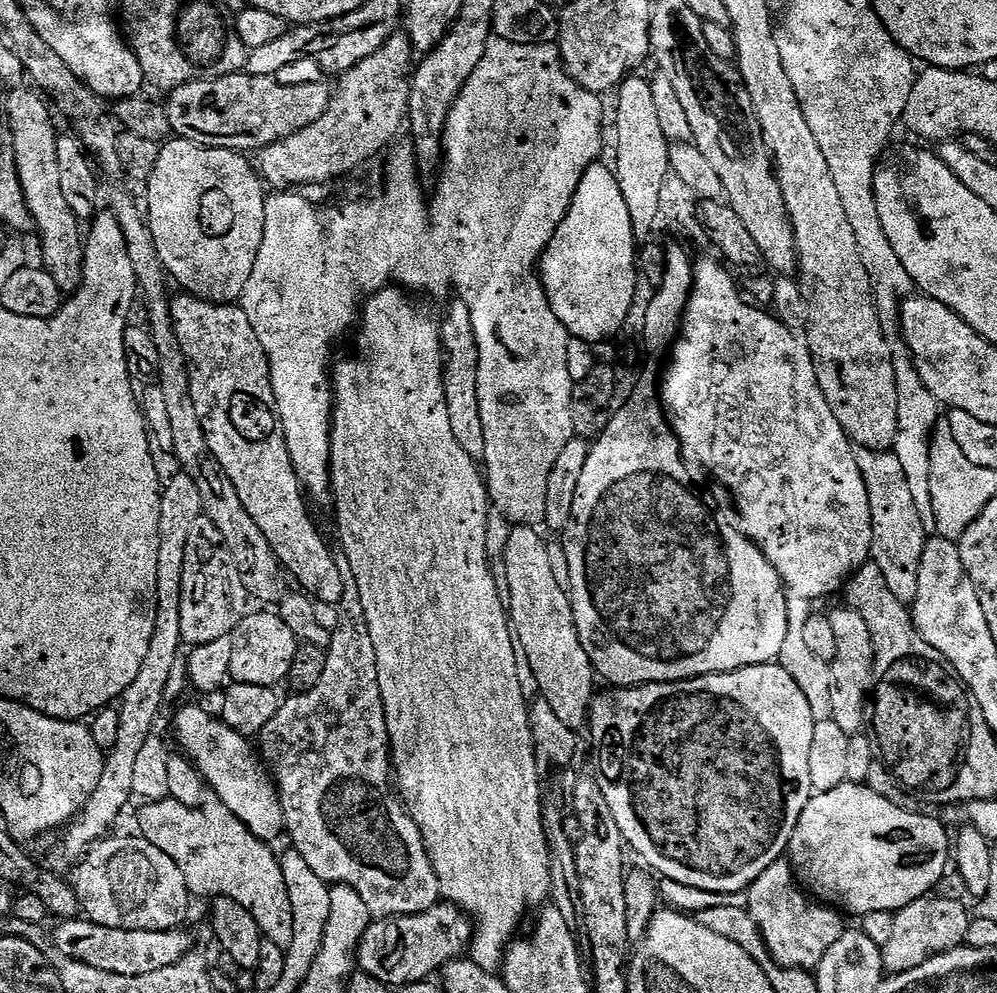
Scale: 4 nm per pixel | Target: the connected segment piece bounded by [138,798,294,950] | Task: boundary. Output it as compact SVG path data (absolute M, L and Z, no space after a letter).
M171 798L145 803L143 807L139 835L178 865L193 897L226 896L238 902L238 906L250 910L265 940L285 950L291 948L294 910L290 910L290 894L286 894L284 866L265 841L250 834L248 827L216 798L209 799L203 808L184 806Z

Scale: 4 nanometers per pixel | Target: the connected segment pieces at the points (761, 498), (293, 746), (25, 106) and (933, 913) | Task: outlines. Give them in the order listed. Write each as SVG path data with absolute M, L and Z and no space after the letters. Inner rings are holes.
M719 259L716 260L695 261L692 270L692 293L684 311L684 322L680 326L676 343L670 349L672 361L668 364L668 373L662 376L664 410L669 424L672 425L673 434L680 439L680 449L685 461L689 465L697 464L698 467L712 472L718 483L725 483L732 491L732 496L736 499L736 508L740 511L740 531L766 554L766 558L784 581L785 589L797 596L805 596L807 600L819 602L823 596L832 596L839 588L841 591L852 573L858 571L863 564L869 563L872 555L872 519L866 482L862 482L862 470L858 470L858 462L854 462L854 445L842 430L838 418L834 418L834 410L830 410L830 402L826 402L826 394L822 394L818 386L818 374L812 356L808 353L807 343L797 333L782 326L782 322L776 319L771 311L747 299L740 300L742 292L738 284L732 281L733 273Z
M337 547L335 553L338 570L342 574L342 598L334 608L336 624L334 623L332 628L332 641L326 649L328 657L326 658L326 670L322 670L322 682L318 682L318 686L314 686L308 692L292 694L296 696L290 697L289 700L285 699L281 703L278 714L274 714L274 718L270 718L270 722L260 731L258 748L262 753L265 765L275 779L276 787L280 789L287 839L292 839L289 840L291 847L296 848L298 854L302 854L302 858L306 858L310 870L314 870L314 874L318 874L318 878L322 878L330 886L346 884L354 890L358 890L358 894L362 894L362 900L366 902L366 906L370 906L373 917L416 915L441 903L440 883L436 877L434 866L430 862L430 854L426 850L422 834L394 787L394 769L388 742L388 727L384 717L382 694L378 690L378 658L374 658L374 642L370 639L370 630L366 626L366 614L362 610L362 594L358 594L358 582L354 578L354 570L350 570L350 558L346 558L346 550Z
M16 86L9 92L12 93L2 104L2 110L8 115L12 131L18 182L22 182L22 194L26 194L26 206L32 215L35 231L40 231L40 252L44 255L42 267L54 282L58 282L61 293L71 294L84 282L84 240L81 221L77 220L62 195L62 177L58 174L58 129L52 121L49 101L39 91Z
M929 894L920 900L910 902L910 906L897 912L894 918L894 930L882 950L885 973L899 974L906 970L914 970L922 966L922 962L938 954L961 947L966 938L970 919L970 913L965 904L963 899L951 901Z

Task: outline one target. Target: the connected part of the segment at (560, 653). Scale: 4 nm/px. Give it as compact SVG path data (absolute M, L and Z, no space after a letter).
M516 526L510 534L510 540L502 557L506 564L507 581L510 582L510 604L506 608L523 649L530 658L531 669L538 678L540 696L550 704L560 721L573 730L580 730L583 724L585 727L589 723L598 677L578 638L569 593L562 586L558 586L558 578L554 578L554 570L550 567L549 541L543 540L536 531L537 529L532 526Z

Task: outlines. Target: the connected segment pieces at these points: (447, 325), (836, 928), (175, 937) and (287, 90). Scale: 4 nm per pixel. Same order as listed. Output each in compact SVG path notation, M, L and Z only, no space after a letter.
M459 298L449 299L448 302L448 313L440 324L440 346L444 349L446 418L454 434L454 442L458 442L458 446L470 454L473 462L480 462L486 454L486 430L482 430L482 406L478 406L478 338L474 338L470 306Z
M787 859L775 860L747 889L748 908L760 925L760 933L773 961L785 968L820 967L822 958L846 931L845 917L837 909L813 898L798 883Z
M87 918L61 920L55 926L56 933L53 931L50 936L55 951L110 974L154 974L154 970L174 966L194 948L192 936L184 926L170 930L114 930L114 926L95 924Z
M237 74L234 76L227 76L226 78L218 78L217 80L195 80L194 82L186 82L182 86L172 89L166 96L166 107L168 109L168 117L170 118L172 131L179 139L189 140L190 142L201 144L202 146L210 146L211 148L229 148L231 152L243 152L245 154L259 153L261 148L270 146L274 142L278 142L290 134L294 134L298 130L310 126L310 122L322 118L322 114L326 114L326 110L332 101L333 89L331 87L327 88L324 84L283 84L282 81L283 79L275 76Z

